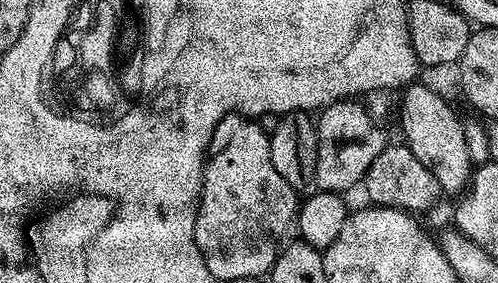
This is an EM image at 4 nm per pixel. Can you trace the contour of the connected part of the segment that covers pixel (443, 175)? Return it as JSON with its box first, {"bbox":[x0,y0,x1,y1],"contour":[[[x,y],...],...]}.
{"bbox":[399,81,473,193],"contour":[[[422,81],[402,88],[403,100],[399,103],[399,127],[403,130],[402,142],[437,177],[440,192],[459,193],[468,186],[473,173],[473,162],[466,148],[464,120],[434,91]]]}

